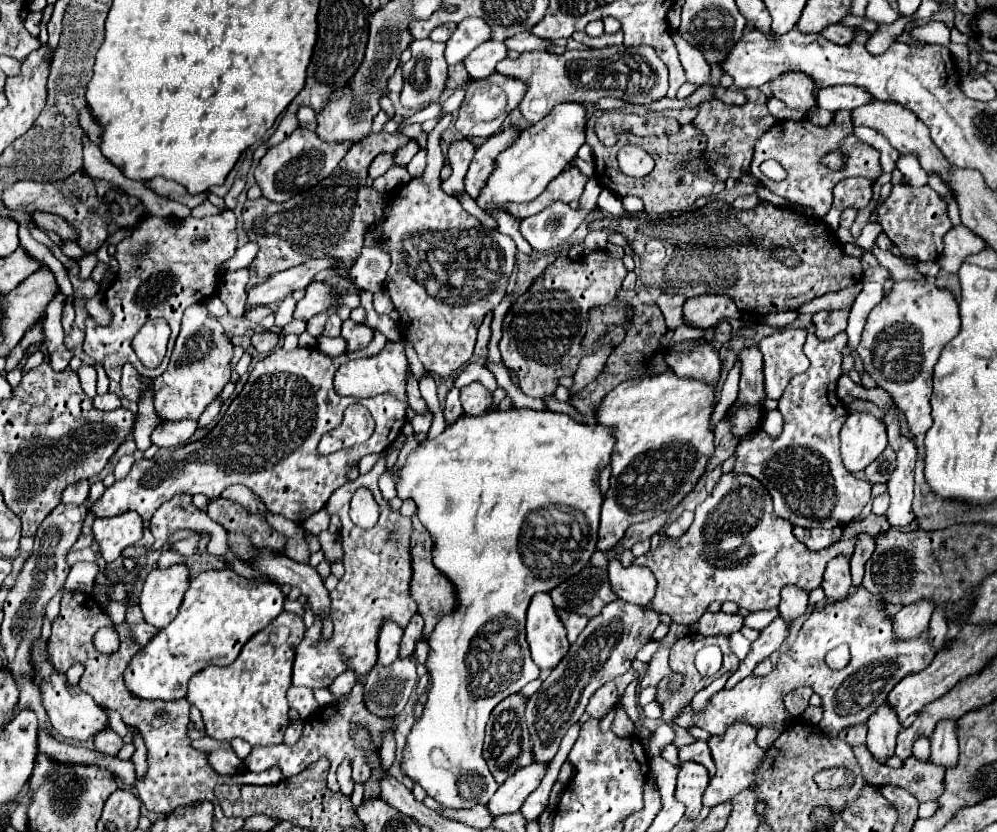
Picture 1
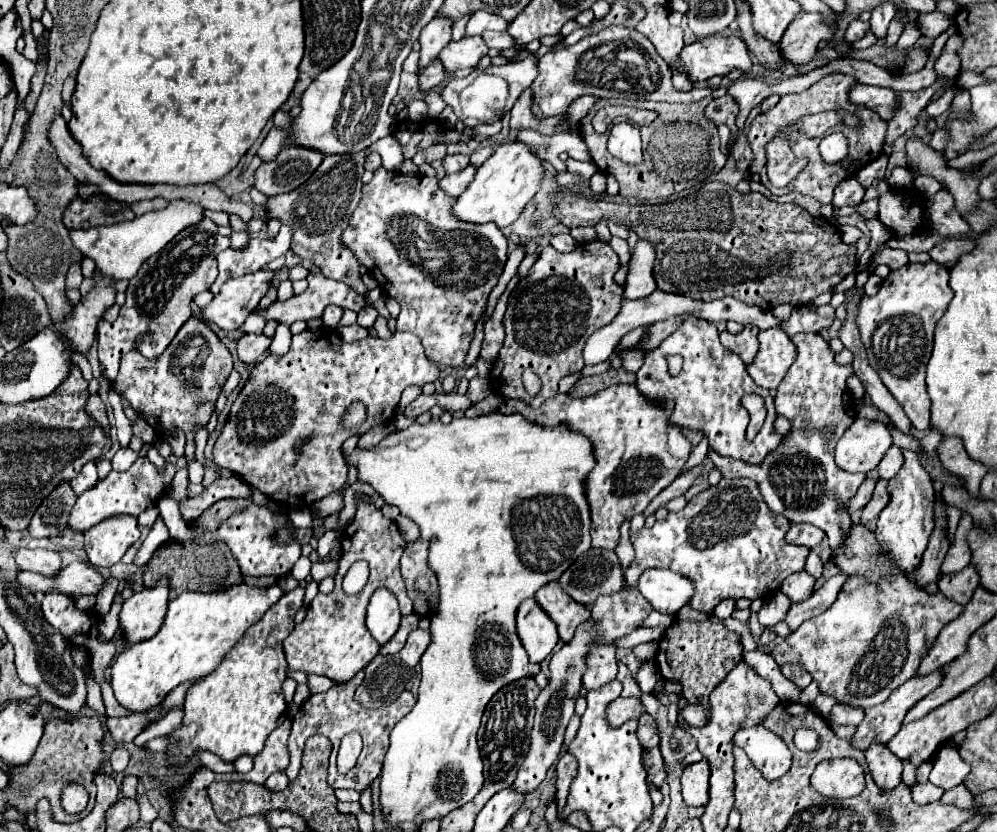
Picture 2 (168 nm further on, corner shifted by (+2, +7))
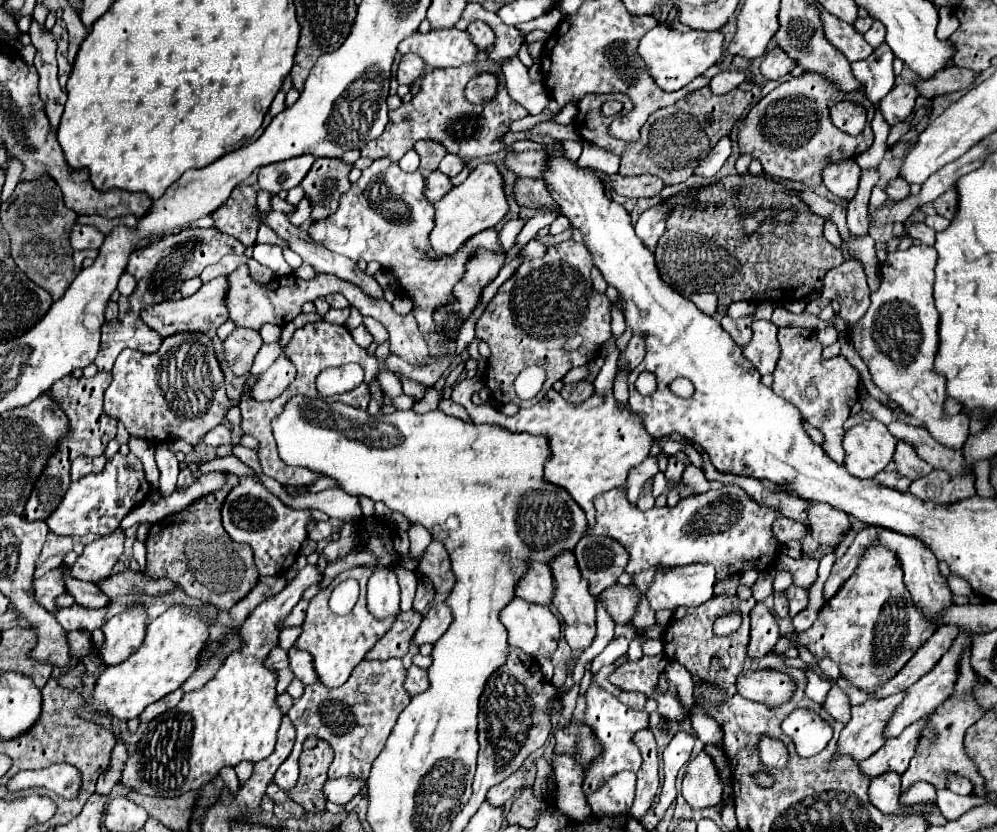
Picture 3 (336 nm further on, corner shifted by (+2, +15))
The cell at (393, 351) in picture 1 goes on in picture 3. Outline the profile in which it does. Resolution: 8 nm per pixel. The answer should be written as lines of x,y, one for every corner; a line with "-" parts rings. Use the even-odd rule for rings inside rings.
317,158
301,186
305,188
305,198
311,202
311,220
321,220
333,214
339,206
341,194
351,186
349,182
351,164
343,164
337,158

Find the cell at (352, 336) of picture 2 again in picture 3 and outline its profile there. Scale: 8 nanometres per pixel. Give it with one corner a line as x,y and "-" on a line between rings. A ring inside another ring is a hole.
361,324
361,326
357,326
353,332
353,340
361,346
361,348
367,348
371,342
373,342
373,336
367,332
367,328

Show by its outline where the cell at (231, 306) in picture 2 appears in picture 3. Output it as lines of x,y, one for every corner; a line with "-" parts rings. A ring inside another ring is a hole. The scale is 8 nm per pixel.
219,276
207,284
203,284
193,296
189,298
171,298
161,304
151,304
149,308
141,310
141,320
149,324
161,338
169,338
181,332
209,332
211,328
219,328
227,320
225,308
225,294
227,294
227,278

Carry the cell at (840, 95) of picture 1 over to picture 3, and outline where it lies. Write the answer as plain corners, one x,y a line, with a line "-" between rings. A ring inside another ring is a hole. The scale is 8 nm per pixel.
899,84
895,86
883,100
881,100
881,112
889,126
895,126
899,122
905,122
915,108
919,92
913,84

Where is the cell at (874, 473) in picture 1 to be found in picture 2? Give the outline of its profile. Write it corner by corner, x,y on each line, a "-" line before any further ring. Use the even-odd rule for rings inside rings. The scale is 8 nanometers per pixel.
891,446
889,452
885,452
885,456
881,458
881,464
877,466
879,478
883,478
883,480
893,478
893,476
899,472
901,466
903,466
903,454
901,454
901,448

